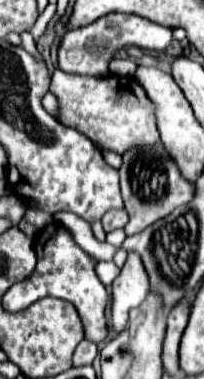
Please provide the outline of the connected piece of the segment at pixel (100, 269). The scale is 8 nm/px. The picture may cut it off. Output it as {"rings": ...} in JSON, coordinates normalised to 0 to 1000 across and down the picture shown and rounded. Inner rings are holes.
{"rings":[[[480,691],[466,715],[480,728],[490,728],[490,739],[500,739],[500,749],[529,760],[539,749],[549,749],[549,739],[559,739],[559,728],[569,728],[569,702],[559,702],[559,691]]]}

